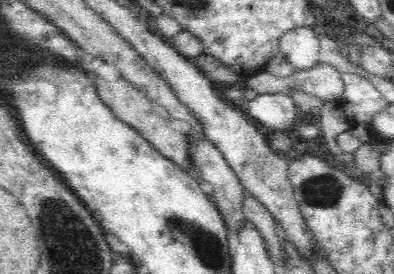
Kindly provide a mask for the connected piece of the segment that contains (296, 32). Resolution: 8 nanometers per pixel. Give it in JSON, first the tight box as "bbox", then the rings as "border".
{"bbox":[279,27,319,72],"border":[[[312,27],[294,28],[282,36],[279,53],[293,67],[294,72],[314,68],[319,63],[319,39]]]}

